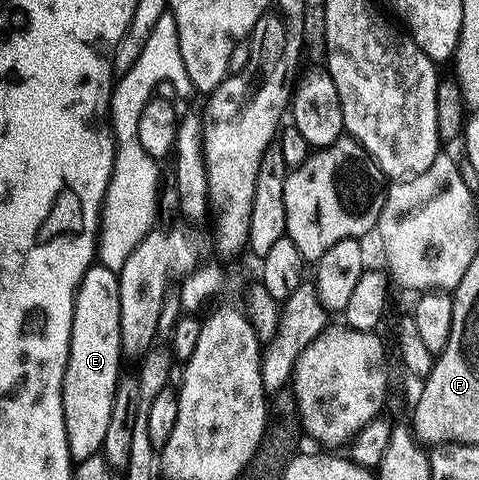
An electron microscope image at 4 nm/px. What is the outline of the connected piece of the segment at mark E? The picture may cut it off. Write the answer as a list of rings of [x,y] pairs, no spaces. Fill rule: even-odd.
[[[94,263],[82,275],[76,288],[72,312],[72,330],[68,362],[62,379],[62,411],[66,423],[66,443],[73,462],[97,456],[103,450],[110,424],[110,407],[114,407],[114,391],[122,376],[120,370],[120,320],[122,299],[120,278],[110,267]]]

